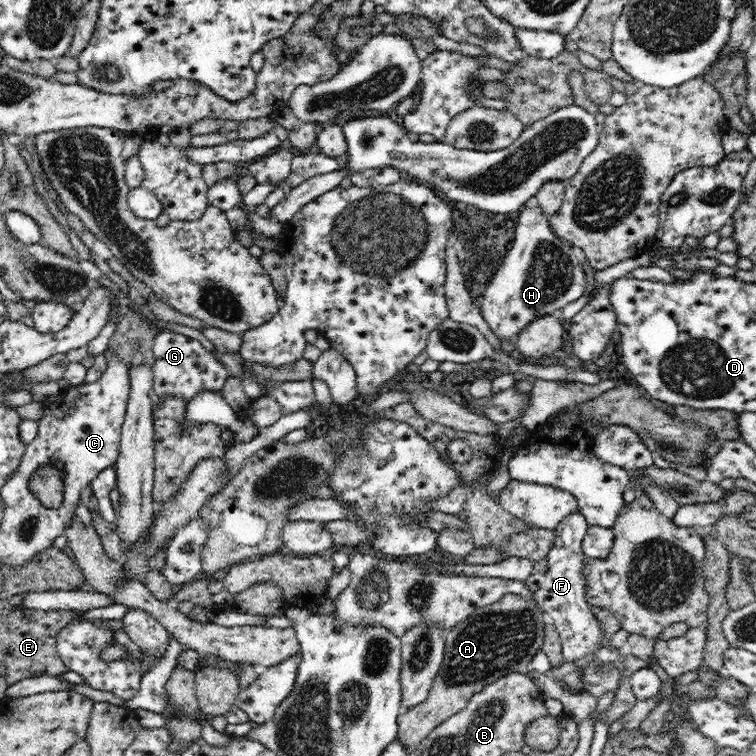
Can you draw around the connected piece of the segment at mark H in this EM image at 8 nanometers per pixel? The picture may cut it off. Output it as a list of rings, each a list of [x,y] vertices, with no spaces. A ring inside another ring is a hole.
[[[523,206],[520,210],[518,222],[515,228],[515,238],[511,249],[500,260],[494,278],[490,280],[483,294],[481,316],[489,324],[500,340],[518,336],[519,332],[536,318],[548,314],[557,315],[570,302],[578,300],[586,290],[586,275],[582,270],[578,258],[572,253],[571,243],[562,240],[551,229],[550,217],[537,206]]]

